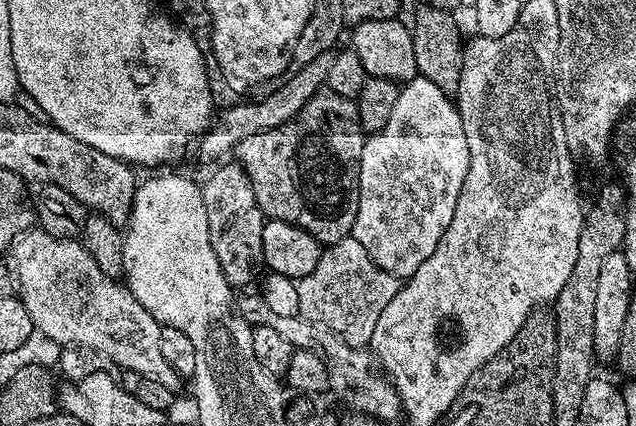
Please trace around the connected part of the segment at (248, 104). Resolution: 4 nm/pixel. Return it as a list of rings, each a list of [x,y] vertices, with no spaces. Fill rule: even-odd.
[[[333,52],[316,55],[316,59],[312,59],[312,63],[297,66],[285,80],[278,83],[283,83],[283,85],[275,84],[273,86],[275,89],[267,97],[262,97],[259,101],[239,100],[235,104],[225,106],[217,114],[216,120],[211,124],[210,128],[202,134],[197,142],[197,145],[199,144],[199,155],[206,161],[215,160],[214,162],[217,162],[219,159],[222,159],[217,159],[217,157],[222,157],[225,153],[233,154],[237,150],[238,144],[244,139],[248,139],[248,135],[260,135],[264,131],[272,131],[276,127],[288,123],[298,114],[300,107],[304,107],[304,103],[308,103],[308,99],[315,97],[325,86],[328,79],[328,70],[332,67],[333,62]]]

